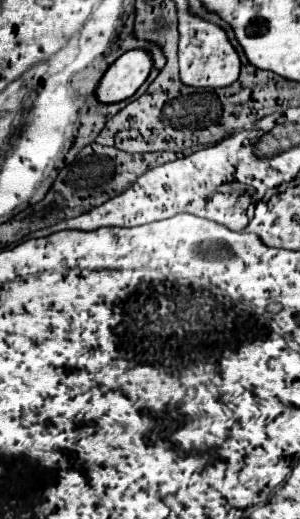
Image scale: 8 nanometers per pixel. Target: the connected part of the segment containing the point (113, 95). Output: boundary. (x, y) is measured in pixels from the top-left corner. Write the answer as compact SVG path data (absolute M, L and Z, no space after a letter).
M129 50L105 72L99 82L97 98L105 104L131 98L153 70L153 58L147 50Z

